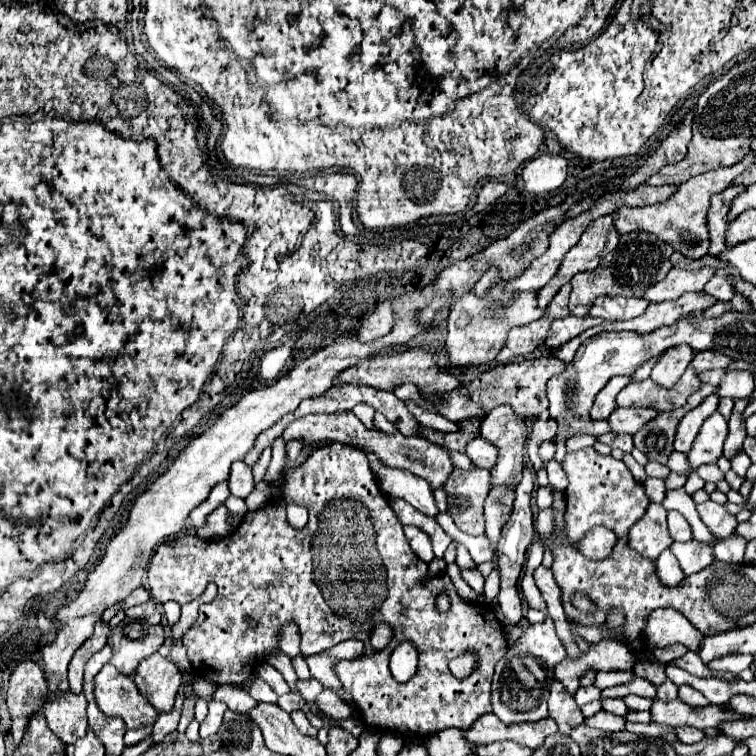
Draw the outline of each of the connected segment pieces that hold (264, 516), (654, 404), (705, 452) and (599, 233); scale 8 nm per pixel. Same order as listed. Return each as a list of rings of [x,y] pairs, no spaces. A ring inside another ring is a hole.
[[[331,442],[329,446],[313,450],[303,464],[289,468],[283,480],[283,492],[279,492],[279,496],[271,496],[263,508],[247,512],[235,532],[217,540],[183,536],[169,544],[161,544],[147,570],[155,600],[187,604],[201,596],[209,582],[219,588],[215,600],[199,608],[197,620],[183,636],[183,646],[189,652],[195,674],[219,686],[245,686],[253,678],[255,664],[261,660],[263,652],[277,646],[277,630],[287,622],[297,622],[301,632],[301,654],[305,658],[327,652],[335,644],[351,638],[365,644],[359,658],[341,660],[335,666],[335,674],[343,688],[353,696],[365,726],[389,730],[401,736],[425,738],[445,728],[467,730],[479,716],[491,712],[493,668],[507,652],[507,640],[503,638],[503,628],[495,610],[481,602],[463,600],[447,574],[429,574],[427,562],[417,558],[411,550],[403,534],[403,526],[387,498],[389,496],[379,488],[365,454],[355,452],[355,448],[347,444]],[[287,504],[299,504],[309,510],[309,522],[305,528],[297,530],[289,526],[285,514]],[[443,592],[451,602],[447,614],[437,612],[435,604],[435,598]],[[247,618],[257,620],[257,628],[251,628]],[[377,622],[389,622],[395,632],[391,644],[381,652],[369,648],[369,632]],[[403,640],[415,646],[419,666],[417,674],[407,684],[397,684],[389,674],[389,656]],[[465,650],[479,654],[479,668],[469,678],[457,680],[447,664],[453,654],[461,654]]]
[[[687,368],[681,380],[673,388],[661,388],[653,384],[649,378],[641,382],[627,384],[619,396],[619,406],[639,406],[639,408],[655,408],[655,410],[675,410],[685,404],[687,396],[701,386],[695,370]]]
[[[715,412],[701,426],[691,446],[691,452],[687,454],[691,470],[699,468],[701,464],[715,464],[717,458],[723,454],[725,438],[727,438],[727,420],[719,412]]]
[[[607,214],[591,222],[589,228],[583,232],[579,244],[575,244],[567,252],[557,276],[539,290],[539,308],[547,308],[559,288],[567,284],[577,272],[593,270],[595,266],[599,266],[601,258],[617,246],[617,240],[619,234],[615,232],[615,214]]]

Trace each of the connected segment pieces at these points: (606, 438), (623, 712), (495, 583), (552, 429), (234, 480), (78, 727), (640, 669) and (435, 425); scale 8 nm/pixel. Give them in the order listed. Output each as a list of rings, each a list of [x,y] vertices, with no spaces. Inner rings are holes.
[[[609,432],[598,436],[597,441],[607,444],[611,446],[611,448],[619,448],[619,450],[623,450],[623,452],[631,452],[631,450],[633,450],[633,440],[631,440],[629,434]],[[610,434],[613,434],[612,438],[610,438]]]
[[[603,698],[603,710],[605,712],[611,712],[611,714],[617,714],[617,716],[627,716],[631,710],[625,706],[623,700],[609,700],[609,698]]]
[[[495,564],[493,572],[485,578],[485,592],[483,592],[483,598],[485,598],[487,604],[491,604],[497,594],[499,594],[499,570],[497,570],[497,564]]]
[[[541,416],[533,428],[531,428],[531,434],[529,434],[529,442],[527,442],[527,454],[529,454],[529,460],[533,464],[535,470],[543,470],[545,468],[545,462],[539,458],[539,446],[551,438],[555,438],[557,434],[557,424],[553,418],[549,416]]]
[[[233,462],[231,476],[229,476],[229,486],[231,486],[231,494],[235,494],[239,498],[247,498],[253,492],[255,482],[252,470],[245,462]]]
[[[71,690],[59,692],[51,704],[45,704],[45,718],[49,728],[59,736],[65,744],[75,744],[87,732],[87,700],[81,694],[73,694]]]
[[[647,660],[643,664],[637,663],[633,668],[633,672],[641,678],[647,678],[657,687],[663,683],[663,680],[667,679],[665,665],[655,661]]]
[[[411,400],[411,414],[417,418],[417,422],[421,422],[423,426],[429,426],[433,430],[439,430],[439,432],[455,432],[455,422],[443,418],[441,414],[437,412],[431,412],[431,410],[425,410],[421,408],[419,404],[415,404]]]

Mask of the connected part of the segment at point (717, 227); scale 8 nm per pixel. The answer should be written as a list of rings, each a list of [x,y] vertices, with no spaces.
[[[731,186],[727,188],[727,192],[717,194],[711,198],[711,208],[709,208],[709,236],[711,236],[711,244],[709,244],[709,254],[711,256],[719,256],[727,246],[725,246],[725,232],[727,226],[731,222],[729,218],[729,210],[731,210],[731,200],[735,196],[739,196],[739,192],[745,192],[743,186]]]

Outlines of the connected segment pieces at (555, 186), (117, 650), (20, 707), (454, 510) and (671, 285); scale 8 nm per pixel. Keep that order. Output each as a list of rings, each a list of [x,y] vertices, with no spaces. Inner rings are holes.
[[[553,154],[535,156],[523,166],[519,178],[523,190],[527,192],[533,194],[555,192],[563,186],[567,178],[567,160],[563,156],[553,156]]]
[[[125,618],[113,626],[107,636],[107,644],[113,650],[109,662],[125,676],[131,676],[141,660],[159,650],[163,640],[165,632],[161,624]]]
[[[29,660],[21,662],[11,674],[7,690],[7,708],[13,720],[11,732],[15,744],[21,742],[29,724],[29,716],[33,716],[31,708],[39,704],[39,696],[43,696],[43,692],[47,692],[47,680],[41,666]]]
[[[455,468],[451,478],[445,484],[447,500],[449,500],[449,512],[455,520],[455,524],[471,534],[471,536],[483,536],[485,520],[483,520],[483,502],[491,490],[491,472],[489,470],[473,470],[465,472]]]
[[[671,268],[661,282],[651,286],[643,294],[643,298],[647,298],[649,302],[665,302],[665,300],[675,300],[685,292],[701,292],[713,274],[715,274],[713,268],[701,268],[701,270]]]

